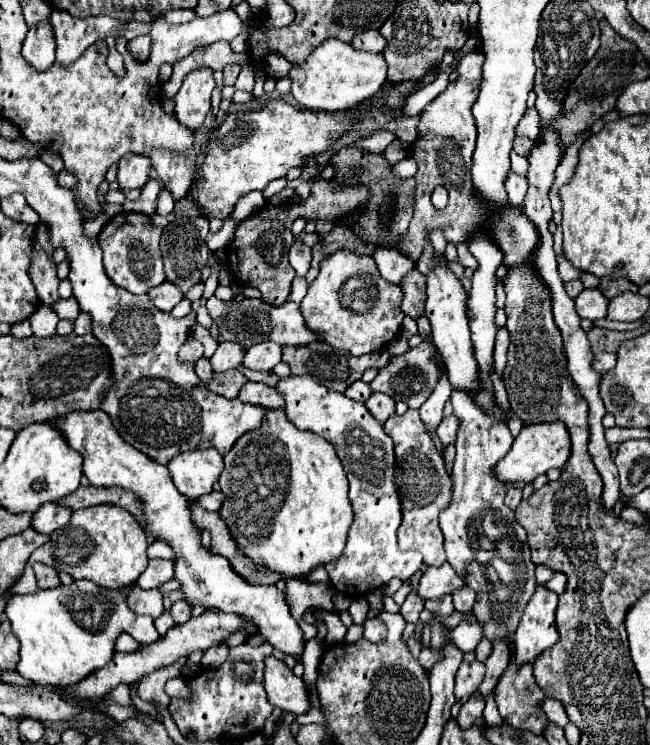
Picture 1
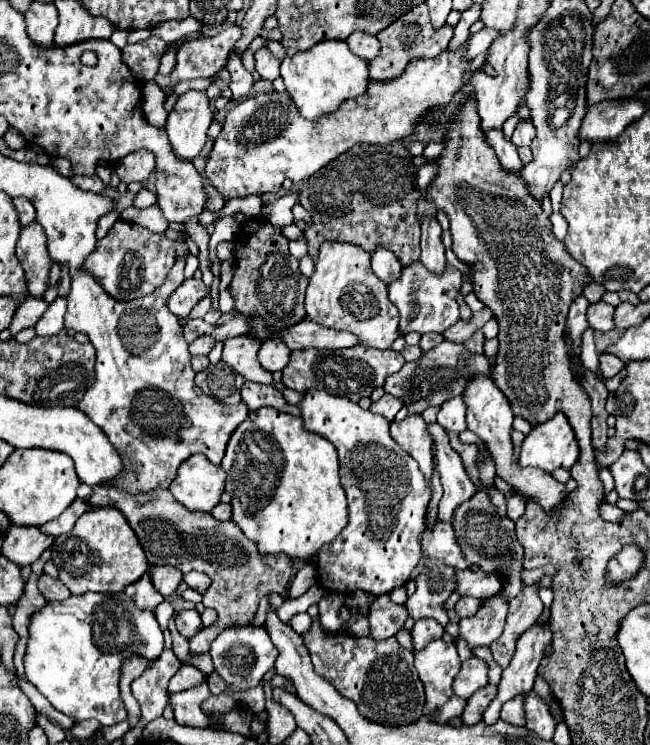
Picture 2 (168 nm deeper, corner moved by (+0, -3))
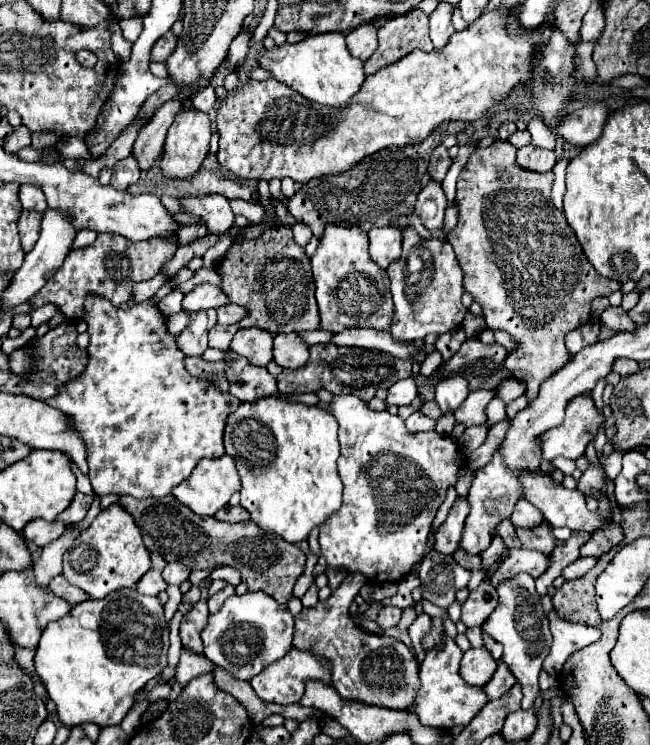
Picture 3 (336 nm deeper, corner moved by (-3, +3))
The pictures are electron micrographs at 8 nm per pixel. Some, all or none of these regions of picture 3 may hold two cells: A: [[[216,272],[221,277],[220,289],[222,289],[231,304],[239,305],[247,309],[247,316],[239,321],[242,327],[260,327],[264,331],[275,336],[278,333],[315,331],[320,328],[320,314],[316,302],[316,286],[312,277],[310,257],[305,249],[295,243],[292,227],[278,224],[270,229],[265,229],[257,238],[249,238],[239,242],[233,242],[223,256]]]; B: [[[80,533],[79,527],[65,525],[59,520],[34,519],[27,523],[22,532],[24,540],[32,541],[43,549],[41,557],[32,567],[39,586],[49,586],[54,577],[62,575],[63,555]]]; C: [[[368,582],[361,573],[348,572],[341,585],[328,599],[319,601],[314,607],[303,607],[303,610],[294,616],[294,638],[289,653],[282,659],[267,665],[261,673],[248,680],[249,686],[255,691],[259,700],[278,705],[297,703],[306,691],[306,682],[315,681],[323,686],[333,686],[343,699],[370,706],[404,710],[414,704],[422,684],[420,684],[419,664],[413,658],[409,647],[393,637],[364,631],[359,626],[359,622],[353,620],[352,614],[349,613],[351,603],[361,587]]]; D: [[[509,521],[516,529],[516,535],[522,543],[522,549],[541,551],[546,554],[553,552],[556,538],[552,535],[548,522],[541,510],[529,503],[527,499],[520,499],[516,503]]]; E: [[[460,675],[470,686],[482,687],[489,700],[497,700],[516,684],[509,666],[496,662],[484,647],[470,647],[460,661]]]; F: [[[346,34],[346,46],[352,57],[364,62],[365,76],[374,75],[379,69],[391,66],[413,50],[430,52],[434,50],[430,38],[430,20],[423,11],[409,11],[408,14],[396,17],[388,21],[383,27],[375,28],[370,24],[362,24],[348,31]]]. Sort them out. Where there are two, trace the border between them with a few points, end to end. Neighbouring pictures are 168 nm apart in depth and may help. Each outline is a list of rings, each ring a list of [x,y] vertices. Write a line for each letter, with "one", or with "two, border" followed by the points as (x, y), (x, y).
A: one
B: two, border (68, 525), (59, 536), (42, 548)
C: two, border (292, 646), (310, 650), (316, 655), (323, 657), (330, 665), (332, 685)
D: two, border (546, 522), (533, 527), (516, 529)
E: two, border (498, 662), (492, 677), (483, 687)
F: two, border (378, 28), (376, 34), (377, 46), (370, 57), (364, 62)

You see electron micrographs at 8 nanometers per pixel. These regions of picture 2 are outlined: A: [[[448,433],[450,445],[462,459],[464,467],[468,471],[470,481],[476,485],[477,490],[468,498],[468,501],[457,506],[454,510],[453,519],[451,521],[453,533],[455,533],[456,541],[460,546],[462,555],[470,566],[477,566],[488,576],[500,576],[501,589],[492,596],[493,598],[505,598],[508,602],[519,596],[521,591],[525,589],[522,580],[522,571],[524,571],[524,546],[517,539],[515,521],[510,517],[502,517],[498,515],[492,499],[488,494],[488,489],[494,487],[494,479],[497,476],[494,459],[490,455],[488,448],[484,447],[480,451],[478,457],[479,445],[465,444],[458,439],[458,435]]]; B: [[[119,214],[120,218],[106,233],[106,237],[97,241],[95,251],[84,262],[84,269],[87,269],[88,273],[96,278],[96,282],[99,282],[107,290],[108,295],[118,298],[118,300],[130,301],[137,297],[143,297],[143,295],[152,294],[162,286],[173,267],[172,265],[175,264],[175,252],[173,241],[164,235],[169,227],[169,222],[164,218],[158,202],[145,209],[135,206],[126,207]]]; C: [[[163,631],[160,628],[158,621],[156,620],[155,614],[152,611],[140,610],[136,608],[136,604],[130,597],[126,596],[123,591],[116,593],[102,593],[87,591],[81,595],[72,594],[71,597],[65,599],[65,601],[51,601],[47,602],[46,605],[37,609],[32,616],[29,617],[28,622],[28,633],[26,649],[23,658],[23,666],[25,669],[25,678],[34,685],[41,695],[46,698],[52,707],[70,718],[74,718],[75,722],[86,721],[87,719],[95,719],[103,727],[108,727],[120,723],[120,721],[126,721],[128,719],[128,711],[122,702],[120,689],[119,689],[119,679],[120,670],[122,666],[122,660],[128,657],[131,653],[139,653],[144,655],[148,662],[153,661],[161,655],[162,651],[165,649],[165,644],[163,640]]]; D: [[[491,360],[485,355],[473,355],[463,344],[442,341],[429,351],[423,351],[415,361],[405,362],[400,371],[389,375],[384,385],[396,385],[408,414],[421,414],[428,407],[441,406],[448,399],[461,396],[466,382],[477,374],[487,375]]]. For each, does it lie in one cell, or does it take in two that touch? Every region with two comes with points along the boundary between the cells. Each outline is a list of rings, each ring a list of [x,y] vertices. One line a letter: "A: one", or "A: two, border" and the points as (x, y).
A: two, border (478, 457), (475, 460), (475, 466), (479, 475), (477, 477), (479, 483), (477, 488)
B: two, border (120, 218), (136, 222), (154, 232), (163, 234)
C: one
D: one

